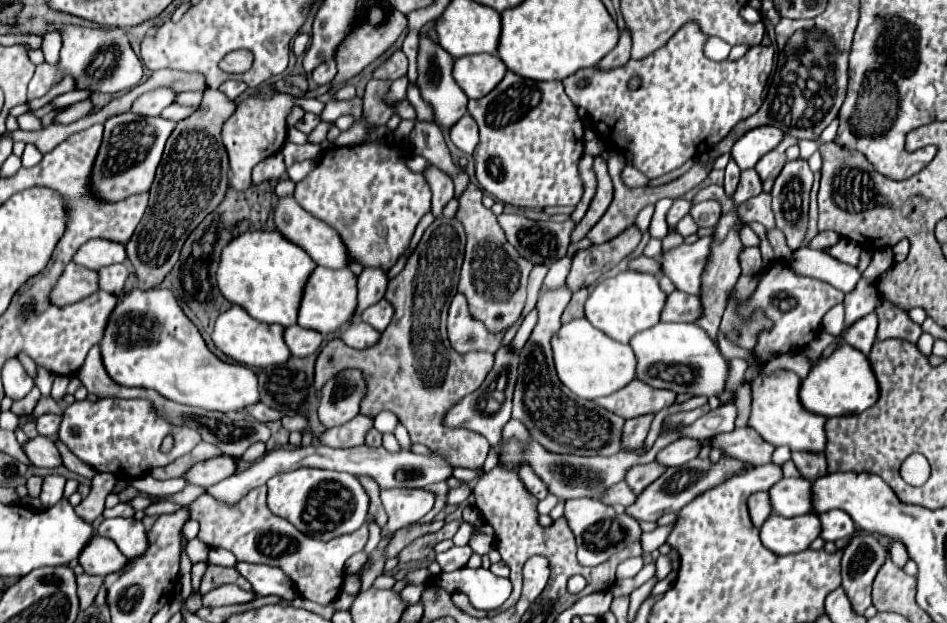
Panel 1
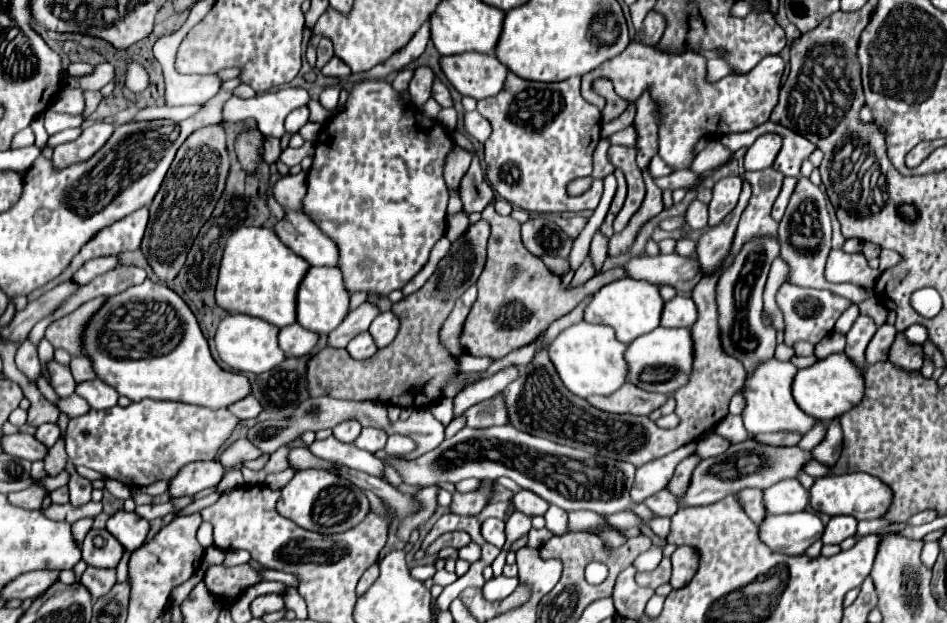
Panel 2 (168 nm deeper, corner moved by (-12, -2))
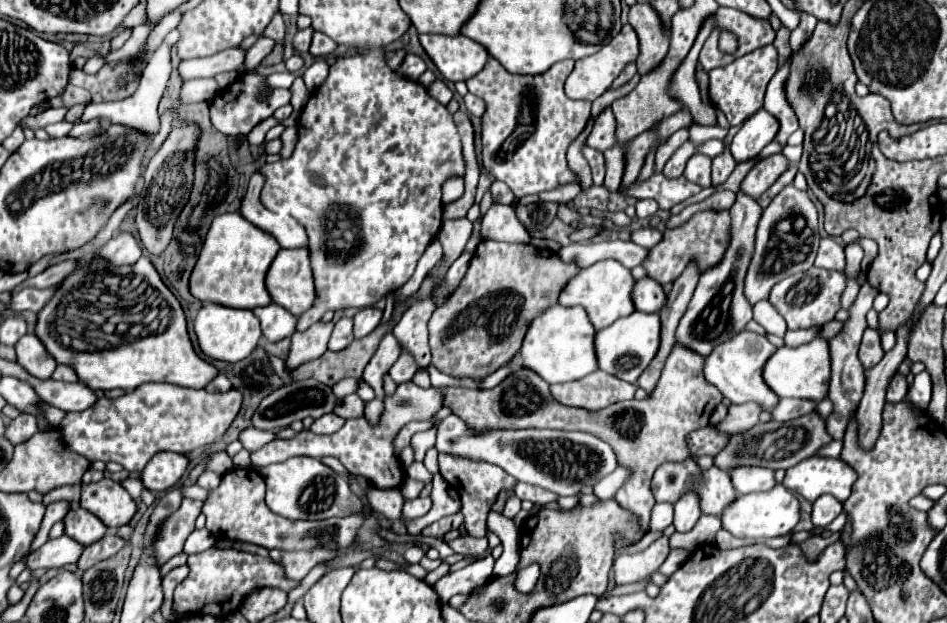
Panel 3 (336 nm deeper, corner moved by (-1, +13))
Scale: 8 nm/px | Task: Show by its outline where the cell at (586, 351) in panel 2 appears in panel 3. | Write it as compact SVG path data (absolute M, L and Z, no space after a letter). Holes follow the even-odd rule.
M553 305L531 321L521 347L523 367L535 369L547 383L567 383L593 373L599 363L595 355L595 327L583 307Z

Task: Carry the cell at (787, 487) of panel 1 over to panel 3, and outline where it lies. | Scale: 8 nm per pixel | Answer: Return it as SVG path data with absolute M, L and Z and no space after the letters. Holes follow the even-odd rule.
M743 467L743 469L733 469L731 471L733 485L739 495L747 493L759 493L759 491L769 491L777 485L775 481L775 471L765 469L765 467Z

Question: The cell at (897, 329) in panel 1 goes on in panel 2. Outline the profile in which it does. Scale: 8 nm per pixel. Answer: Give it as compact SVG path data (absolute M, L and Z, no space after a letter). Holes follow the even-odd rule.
M904 334L896 336L896 342L890 350L890 362L896 368L902 368L906 372L920 372L922 368L922 346L910 346L904 338Z

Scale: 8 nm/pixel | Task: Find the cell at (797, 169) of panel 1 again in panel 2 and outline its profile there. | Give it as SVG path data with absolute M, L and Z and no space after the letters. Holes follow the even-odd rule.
M800 178L778 228L780 258L788 264L786 282L798 284L802 288L832 290L846 298L846 294L850 292L848 284L830 284L824 278L824 266L826 266L826 258L832 246L830 240L832 240L832 226L830 226L830 216L826 210L826 192L822 192L820 186L814 186L808 178Z

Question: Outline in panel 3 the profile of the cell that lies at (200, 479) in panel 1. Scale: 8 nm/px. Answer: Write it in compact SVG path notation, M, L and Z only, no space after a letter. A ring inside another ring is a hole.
M161 451L143 469L143 473L141 473L143 487L147 487L153 493L163 493L179 483L179 479L187 471L187 467L189 467L187 455Z

